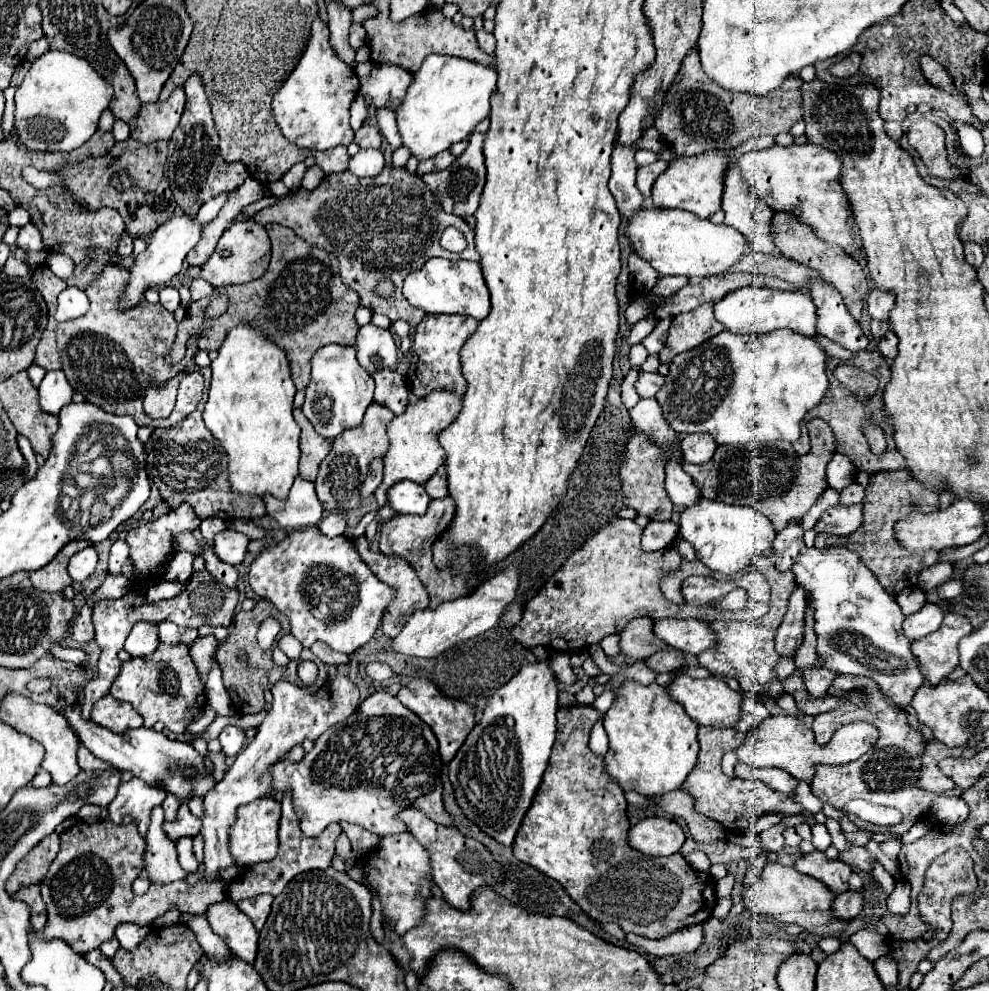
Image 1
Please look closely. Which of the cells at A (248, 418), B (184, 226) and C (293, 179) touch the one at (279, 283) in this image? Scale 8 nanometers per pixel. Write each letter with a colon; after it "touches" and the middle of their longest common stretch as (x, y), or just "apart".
A: touches (272, 340)
B: apart
C: apart

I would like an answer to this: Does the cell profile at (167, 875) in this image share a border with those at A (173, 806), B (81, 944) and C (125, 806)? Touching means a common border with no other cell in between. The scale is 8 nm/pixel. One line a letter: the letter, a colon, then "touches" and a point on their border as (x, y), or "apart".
A: touches (163, 813)
B: touches (142, 855)
C: touches (150, 818)

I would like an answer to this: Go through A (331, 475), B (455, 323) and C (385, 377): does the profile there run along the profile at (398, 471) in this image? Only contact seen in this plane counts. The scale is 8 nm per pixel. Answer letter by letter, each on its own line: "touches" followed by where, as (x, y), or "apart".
A: touches (387, 436)
B: touches (443, 387)
C: touches (402, 410)

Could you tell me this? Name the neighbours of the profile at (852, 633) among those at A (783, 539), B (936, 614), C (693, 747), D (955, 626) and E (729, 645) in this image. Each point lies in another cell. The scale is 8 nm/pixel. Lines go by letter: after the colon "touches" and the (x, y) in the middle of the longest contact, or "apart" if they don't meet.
A: touches (796, 558)
B: touches (903, 631)
C: apart
D: touches (920, 667)
E: touches (794, 577)

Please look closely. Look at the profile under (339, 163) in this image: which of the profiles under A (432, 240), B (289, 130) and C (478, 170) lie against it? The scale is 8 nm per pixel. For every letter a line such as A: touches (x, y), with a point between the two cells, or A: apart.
A: touches (336, 172)
B: touches (331, 148)
C: apart

